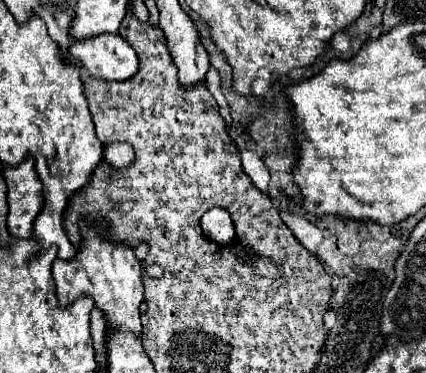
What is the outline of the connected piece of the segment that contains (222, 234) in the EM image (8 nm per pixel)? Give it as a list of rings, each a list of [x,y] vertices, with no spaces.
[[[221,207],[209,209],[201,217],[201,227],[205,235],[219,245],[229,245],[235,239],[235,225],[231,221],[231,215]]]

